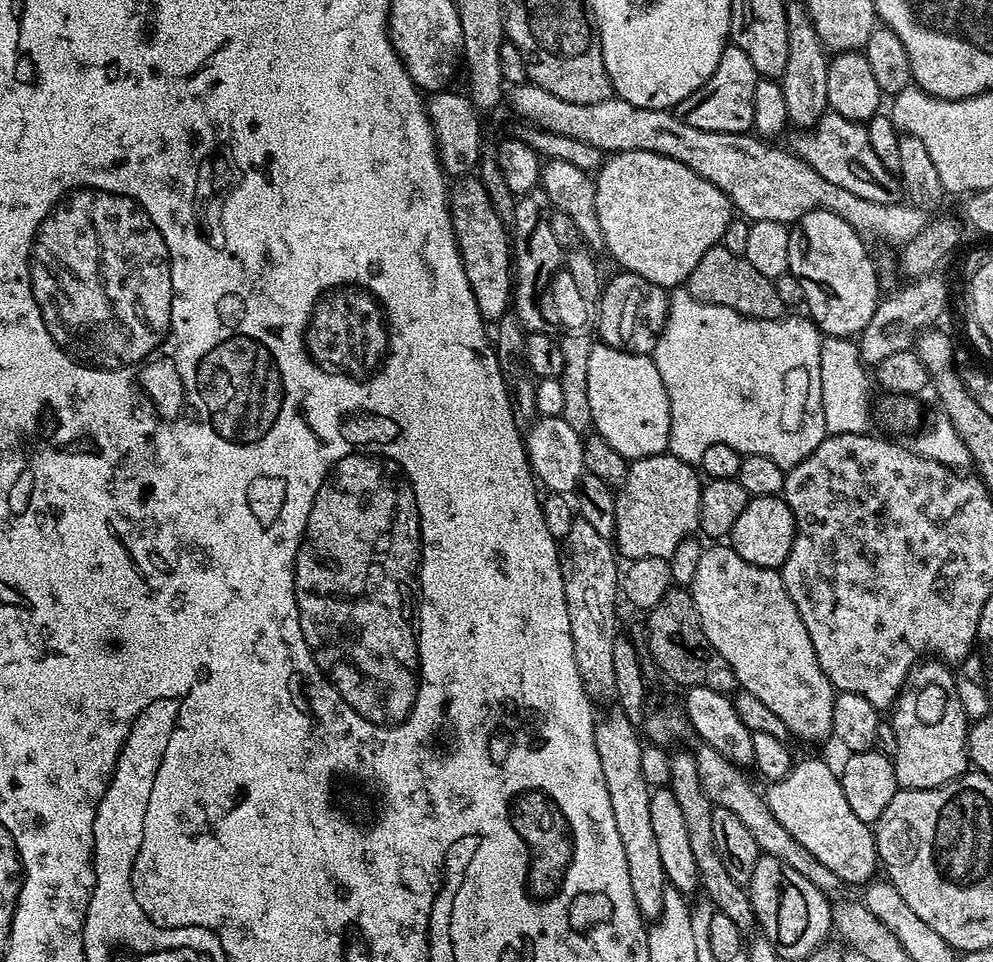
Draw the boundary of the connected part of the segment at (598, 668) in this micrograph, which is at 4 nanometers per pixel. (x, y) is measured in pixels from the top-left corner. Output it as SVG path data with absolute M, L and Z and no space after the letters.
M579 518L570 526L570 534L559 541L560 569L562 570L562 586L566 590L566 606L570 614L570 634L574 642L574 658L578 662L578 674L584 679L584 686L593 697L615 697L614 686L614 642L618 635L616 629L616 596L618 600L618 568L616 572L617 553L613 545L590 522Z

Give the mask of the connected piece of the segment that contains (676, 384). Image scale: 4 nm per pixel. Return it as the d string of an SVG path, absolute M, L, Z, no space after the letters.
M676 290L671 293L668 302L668 317L666 326L658 338L658 346L653 350L652 361L658 366L658 374L662 374L662 386L666 386L666 398L670 398L670 434L668 435L668 452L682 458L682 462L699 466L702 454L706 454L709 446L725 444L730 446L741 457L761 456L778 462L785 470L798 466L802 458L814 454L818 446L828 435L826 418L822 414L822 370L818 366L820 357L820 341L822 333L807 315L785 315L778 320L755 320L749 316L738 314L721 304L703 304L698 302L686 290Z

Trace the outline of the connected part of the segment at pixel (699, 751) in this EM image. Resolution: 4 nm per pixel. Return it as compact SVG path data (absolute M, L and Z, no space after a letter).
M700 742L697 745L697 748L694 748L694 755L698 762L698 778L702 782L702 790L706 790L706 798L710 798L712 805L731 810L750 829L750 835L754 838L754 842L758 842L763 855L778 858L786 862L786 866L794 866L794 870L798 870L802 878L810 878L810 882L814 882L814 886L818 886L825 896L835 897L835 892L842 888L838 874L834 874L827 866L822 866L822 862L818 862L818 858L814 858L814 854L810 854L810 850L806 850L806 846L802 846L798 838L793 838L787 832L786 826L778 822L778 818L774 818L767 799L761 791L759 794L748 784L747 778L740 773L743 771L737 765L730 763L709 744Z

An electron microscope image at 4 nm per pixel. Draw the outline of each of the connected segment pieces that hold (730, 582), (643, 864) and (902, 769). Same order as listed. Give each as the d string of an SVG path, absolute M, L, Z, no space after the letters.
M716 542L703 549L698 568L694 573L693 582L690 585L690 591L694 606L698 610L698 618L702 622L702 630L708 639L708 644L714 646L714 650L718 650L718 654L722 654L722 658L726 658L726 662L730 662L730 666L736 675L737 685L739 685L743 691L754 694L754 698L760 699L769 710L774 710L774 714L778 714L778 718L782 718L782 722L786 724L789 733L791 733L793 737L797 736L800 740L829 739L829 737L832 736L834 698L836 697L837 691L832 687L830 678L826 678L822 666L818 666L818 654L814 654L814 642L810 642L810 634L806 630L806 626L802 622L802 618L798 614L798 610L794 606L790 594L786 590L784 580L780 577L779 571L774 568L754 566L750 562L746 562L746 558L738 558L736 551L727 543Z
M627 718L619 719L613 724L597 723L598 758L602 762L602 775L606 778L606 791L610 793L610 806L614 810L614 823L618 825L618 838L622 838L622 851L626 853L626 871L630 873L634 902L645 921L652 922L663 909L663 892L669 882L662 870L662 858L658 858L658 841L650 823L653 789L642 776L642 752L645 745L634 725Z
M928 658L912 669L908 683L900 690L890 712L898 750L894 757L896 783L900 788L937 788L963 776L969 767L968 730L970 721L963 712L956 689L957 677L947 663Z

